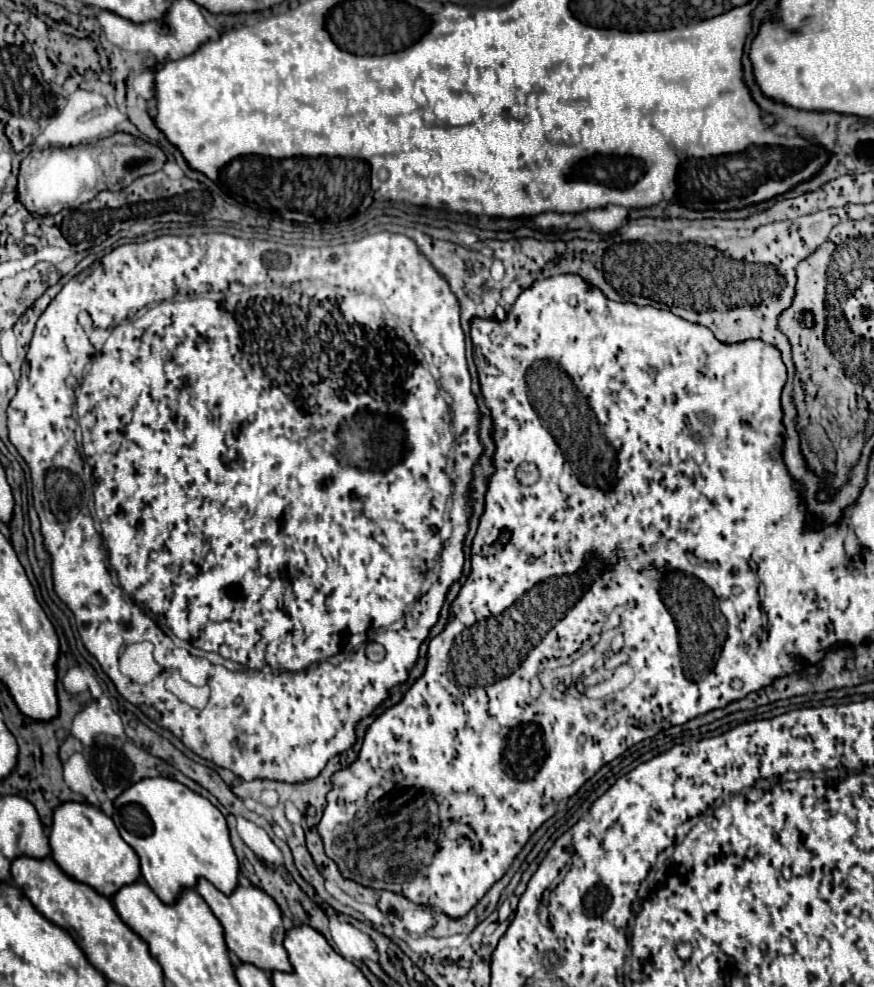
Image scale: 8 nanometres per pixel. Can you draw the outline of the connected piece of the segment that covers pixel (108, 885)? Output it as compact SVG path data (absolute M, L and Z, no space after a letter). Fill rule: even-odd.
M65 803L53 813L49 835L51 859L75 881L89 885L103 897L113 897L123 885L131 885L141 877L137 853L121 839L115 823L89 803Z

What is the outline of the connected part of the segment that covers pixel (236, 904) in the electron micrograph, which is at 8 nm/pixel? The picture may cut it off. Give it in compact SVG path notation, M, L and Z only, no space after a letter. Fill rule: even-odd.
M199 879L197 893L205 899L215 917L221 921L229 951L233 951L243 963L251 963L263 971L293 971L287 959L287 951L283 947L285 927L281 919L281 909L273 901L273 897L257 887L237 887L233 895L225 895L215 889L207 879Z

